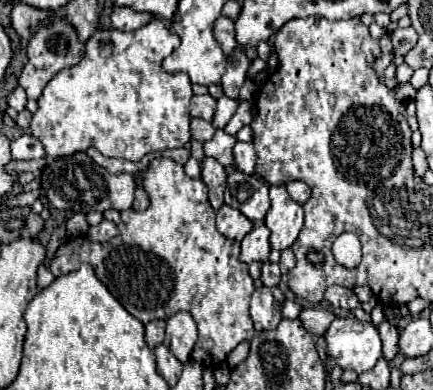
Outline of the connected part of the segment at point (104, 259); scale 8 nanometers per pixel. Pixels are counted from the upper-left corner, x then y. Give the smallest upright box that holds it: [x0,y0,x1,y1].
[50,157,254,369]

